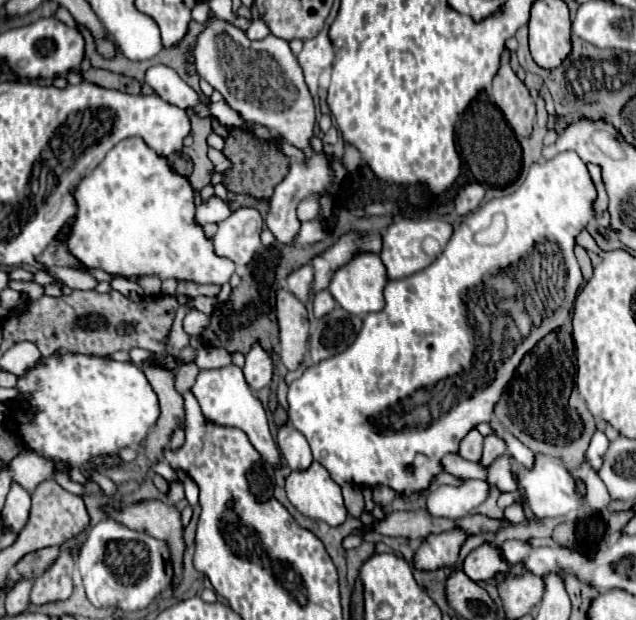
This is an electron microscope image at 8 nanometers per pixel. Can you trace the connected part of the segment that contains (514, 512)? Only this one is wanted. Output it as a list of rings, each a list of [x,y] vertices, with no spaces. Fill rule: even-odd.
[[[518,504],[506,507],[504,510],[504,516],[514,524],[521,524],[525,521],[524,511]]]

